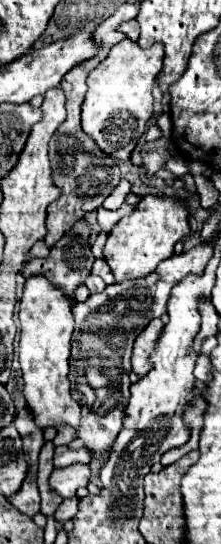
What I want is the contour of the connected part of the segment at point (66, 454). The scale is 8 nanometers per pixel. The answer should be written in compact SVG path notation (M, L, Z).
M57 448L55 450L55 466L69 466L69 464L75 464L75 462L81 462L81 464L89 464L91 462L91 454L87 452L87 448Z

